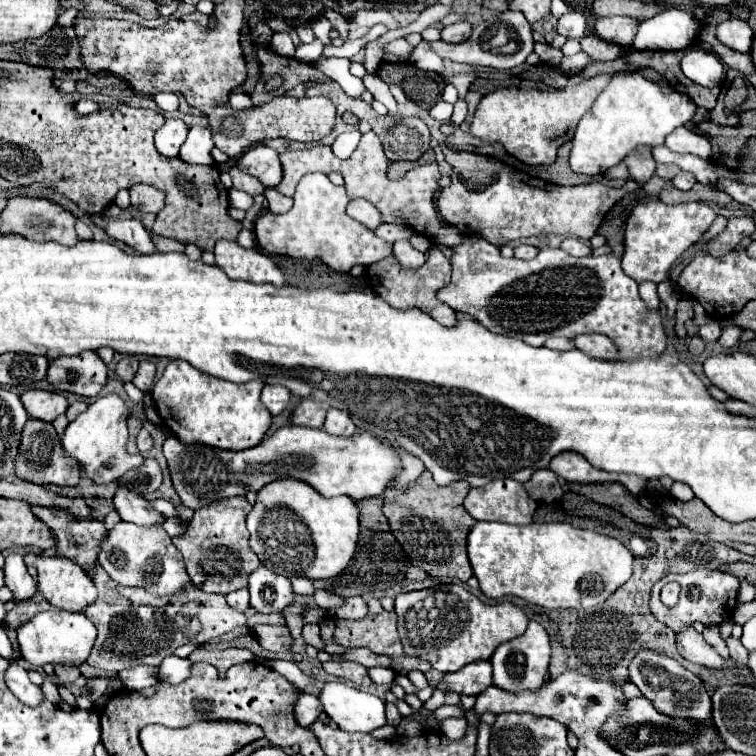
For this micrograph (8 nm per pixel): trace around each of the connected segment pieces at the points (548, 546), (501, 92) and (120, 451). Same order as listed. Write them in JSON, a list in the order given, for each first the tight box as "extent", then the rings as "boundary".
[{"extent":[467,521,631,609],"boundary":[[[479,521],[467,537],[469,561],[485,597],[499,599],[505,595],[521,597],[547,609],[589,609],[603,603],[617,587],[631,577],[631,551],[613,537],[577,529],[569,523],[529,523],[525,527],[507,523]]]},{"extent":[471,75,611,165],"boundary":[[[597,75],[575,87],[565,87],[559,91],[541,91],[520,87],[499,88],[487,93],[475,111],[471,133],[485,141],[499,141],[505,145],[507,153],[515,155],[527,165],[553,165],[559,145],[573,139],[573,131],[581,117],[591,109],[593,101],[607,87],[611,75]]]},{"extent":[61,395,141,485],"boundary":[[[105,395],[89,405],[87,411],[83,411],[75,421],[71,421],[61,437],[63,453],[71,459],[75,459],[85,475],[97,483],[107,485],[111,481],[117,481],[125,471],[135,469],[141,465],[141,455],[129,455],[127,445],[127,415],[129,409],[125,401],[117,395]]]}]

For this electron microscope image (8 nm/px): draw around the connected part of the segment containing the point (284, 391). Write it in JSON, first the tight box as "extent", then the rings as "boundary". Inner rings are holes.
{"extent":[261,385,289,415],"boundary":[[[265,385],[261,391],[261,401],[271,415],[281,413],[289,403],[289,389],[283,385]]]}

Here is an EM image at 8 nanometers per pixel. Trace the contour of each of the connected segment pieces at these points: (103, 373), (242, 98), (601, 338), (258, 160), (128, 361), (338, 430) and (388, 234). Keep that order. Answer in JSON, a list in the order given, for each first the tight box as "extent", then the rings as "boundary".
[{"extent":[47,351,107,397],"boundary":[[[95,351],[53,359],[47,381],[57,391],[71,391],[83,397],[97,397],[107,383],[107,365]]]},{"extent":[229,93,253,111],"boundary":[[[231,93],[231,95],[229,95],[229,107],[231,107],[233,111],[241,111],[241,109],[253,107],[253,103],[251,103],[249,95],[245,95],[245,93]]]},{"extent":[573,335,621,361],"boundary":[[[579,335],[573,341],[575,341],[575,347],[583,353],[589,353],[589,357],[605,359],[605,361],[621,359],[619,349],[615,349],[615,343],[605,335]]]},{"extent":[237,145,283,187],"boundary":[[[257,145],[257,147],[251,147],[249,151],[245,151],[239,157],[237,167],[243,173],[257,177],[265,187],[275,187],[283,179],[279,153],[265,145]]]},{"extent":[115,355,139,381],"boundary":[[[127,355],[127,357],[123,357],[123,359],[117,363],[115,373],[119,375],[119,379],[121,379],[121,381],[131,381],[131,379],[133,379],[133,375],[137,373],[137,367],[139,367],[137,357]]]},{"extent":[323,407,357,437],"boundary":[[[331,407],[327,411],[323,431],[327,431],[329,435],[337,435],[337,437],[351,437],[357,431],[357,427],[353,425],[353,421],[347,413],[341,413],[339,409]]]},{"extent":[375,223,415,243],"boundary":[[[383,223],[383,225],[379,225],[375,229],[375,233],[377,233],[377,237],[381,237],[381,239],[385,239],[389,243],[395,243],[397,239],[411,239],[411,235],[415,231],[413,229],[407,229],[403,225],[387,225],[387,223]]]}]

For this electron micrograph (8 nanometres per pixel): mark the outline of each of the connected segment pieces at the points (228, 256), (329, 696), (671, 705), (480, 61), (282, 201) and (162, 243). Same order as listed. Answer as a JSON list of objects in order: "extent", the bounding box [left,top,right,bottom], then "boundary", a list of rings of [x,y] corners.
[{"extent":[214,241,285,285],"boundary":[[[217,241],[214,246],[215,265],[221,267],[231,279],[245,279],[253,283],[285,285],[279,267],[257,249],[243,249],[235,241]]]},{"extent":[319,681,387,733],"boundary":[[[329,681],[319,693],[325,713],[343,731],[371,733],[387,723],[385,701],[343,681]]]},{"extent":[629,651,713,723],"boundary":[[[641,651],[629,665],[631,681],[639,687],[641,695],[651,699],[651,703],[659,709],[659,713],[667,713],[669,717],[683,717],[687,721],[713,723],[711,719],[711,697],[705,689],[703,681],[681,667],[675,659],[651,651]]]},{"extent":[431,11,533,69],"boundary":[[[505,11],[489,17],[487,21],[479,23],[473,29],[473,35],[457,45],[445,43],[445,41],[433,41],[431,47],[435,53],[439,53],[445,59],[457,61],[457,63],[469,63],[477,67],[493,67],[493,69],[511,69],[521,63],[525,63],[527,55],[533,53],[533,29],[519,11]]]},{"extent":[265,189,293,213],"boundary":[[[265,189],[265,197],[267,197],[269,211],[272,213],[285,213],[293,205],[291,197],[279,195],[279,191],[275,191],[275,189]]]},{"extent":[153,237,185,253],"boundary":[[[153,237],[153,243],[157,245],[157,249],[161,253],[183,253],[185,251],[185,245],[179,243],[179,241],[173,241],[173,239],[163,239],[163,237]]]}]

